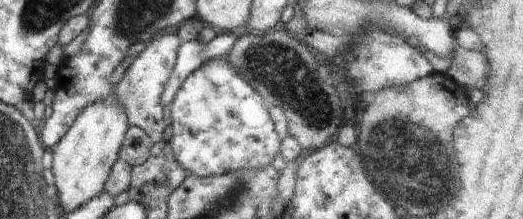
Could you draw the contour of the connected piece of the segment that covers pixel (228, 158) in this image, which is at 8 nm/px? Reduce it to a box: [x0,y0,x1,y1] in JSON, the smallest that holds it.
[169,57,281,177]

